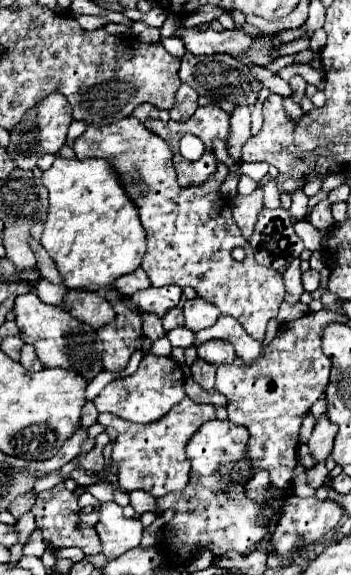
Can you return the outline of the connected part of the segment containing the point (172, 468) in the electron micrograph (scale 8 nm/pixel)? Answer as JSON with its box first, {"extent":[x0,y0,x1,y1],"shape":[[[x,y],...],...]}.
{"extent":[99,398,215,498],"shape":[[[183,398],[165,418],[141,426],[125,422],[123,418],[111,414],[99,414],[99,424],[113,426],[117,430],[117,440],[113,444],[111,460],[119,468],[119,488],[125,492],[131,490],[145,490],[151,492],[155,498],[165,496],[169,492],[179,492],[187,486],[189,480],[189,464],[185,458],[185,444],[187,440],[203,426],[205,422],[215,420],[215,406],[211,404],[195,404],[189,398]]]}

